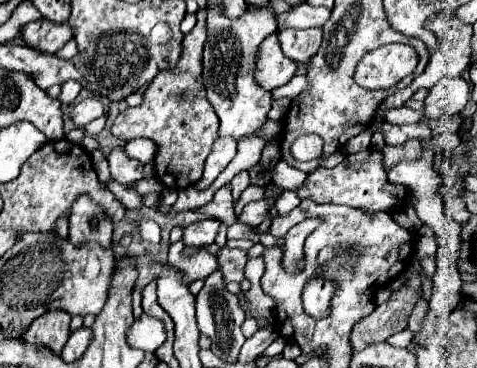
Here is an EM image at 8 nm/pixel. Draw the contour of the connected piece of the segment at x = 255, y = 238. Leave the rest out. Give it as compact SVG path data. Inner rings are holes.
M236 222L227 229L227 239L247 238L255 243L259 242L259 235L249 229L245 223Z

